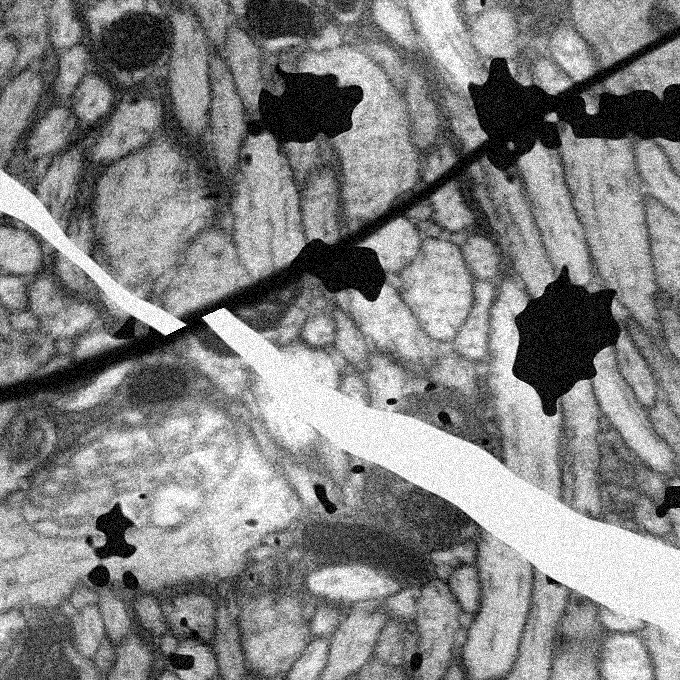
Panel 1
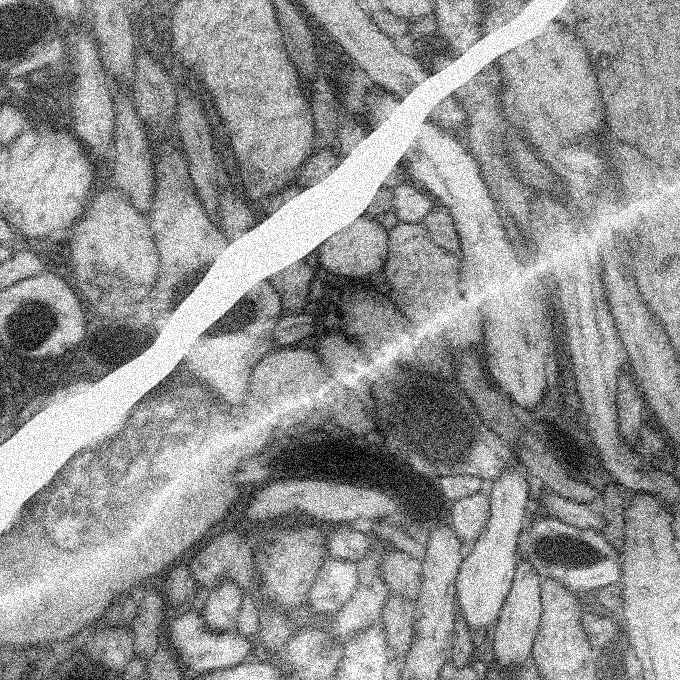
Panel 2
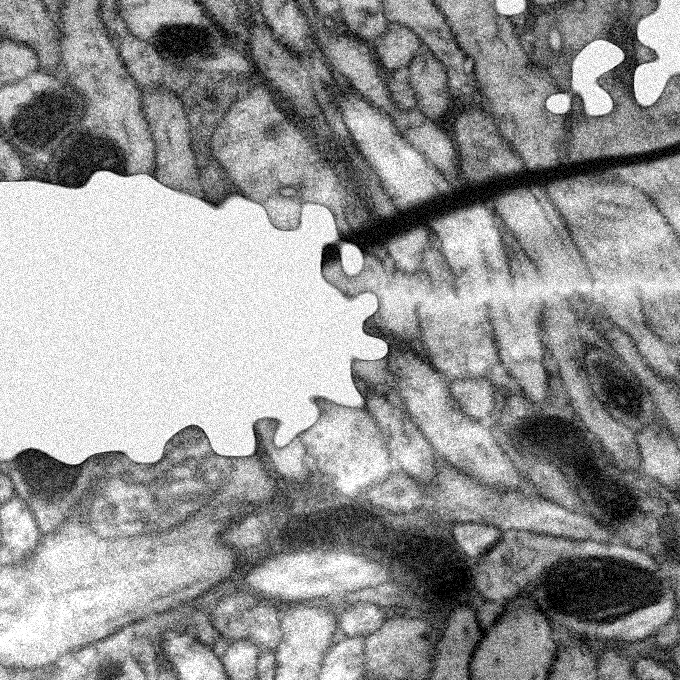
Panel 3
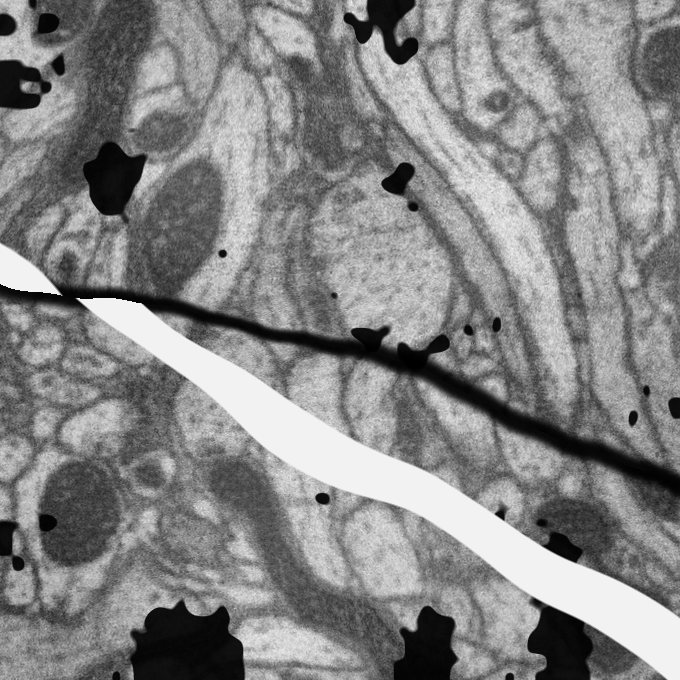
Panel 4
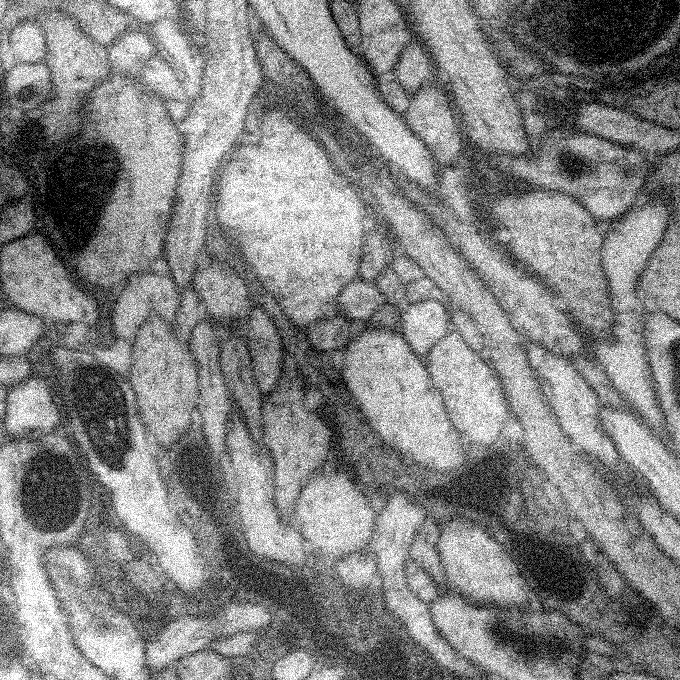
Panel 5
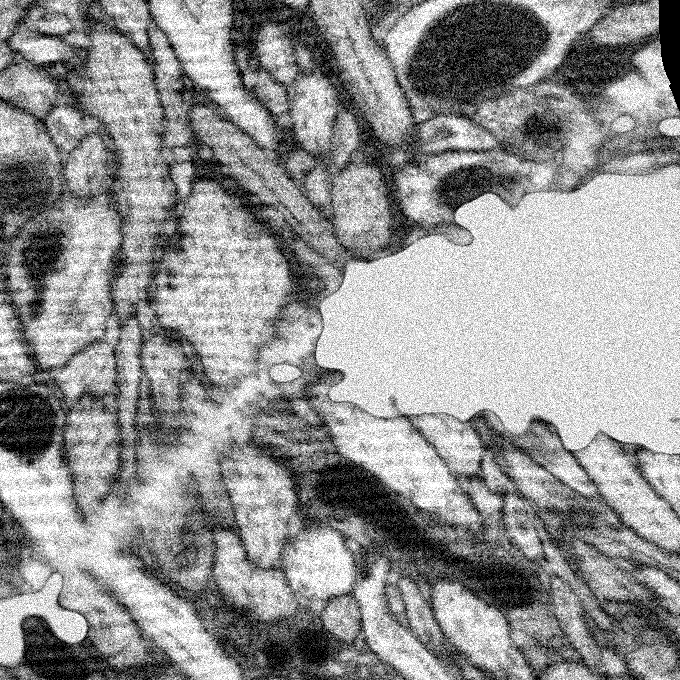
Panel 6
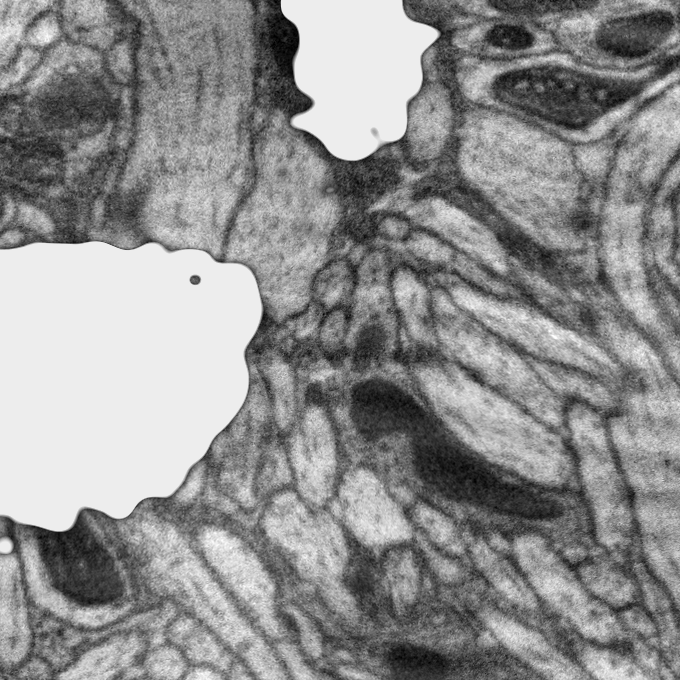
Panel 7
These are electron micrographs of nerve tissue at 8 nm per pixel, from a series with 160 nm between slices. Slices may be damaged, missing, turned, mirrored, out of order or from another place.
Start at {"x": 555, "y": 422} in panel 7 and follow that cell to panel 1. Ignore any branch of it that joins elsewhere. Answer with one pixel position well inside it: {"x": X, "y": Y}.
{"x": 437, "y": 284}

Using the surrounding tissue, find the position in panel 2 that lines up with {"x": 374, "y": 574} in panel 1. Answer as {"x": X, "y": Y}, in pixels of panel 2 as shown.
{"x": 393, "y": 489}

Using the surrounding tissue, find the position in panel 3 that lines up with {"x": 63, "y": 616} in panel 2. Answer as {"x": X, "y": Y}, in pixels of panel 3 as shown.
{"x": 80, "y": 615}

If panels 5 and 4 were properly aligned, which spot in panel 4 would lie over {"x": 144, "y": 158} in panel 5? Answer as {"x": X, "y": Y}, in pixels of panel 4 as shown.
{"x": 226, "y": 228}

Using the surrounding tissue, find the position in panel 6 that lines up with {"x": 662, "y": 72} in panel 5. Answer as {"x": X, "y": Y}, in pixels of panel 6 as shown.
{"x": 540, "y": 85}

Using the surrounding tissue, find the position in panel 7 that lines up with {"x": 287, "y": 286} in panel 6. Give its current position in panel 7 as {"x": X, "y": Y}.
{"x": 356, "y": 177}

